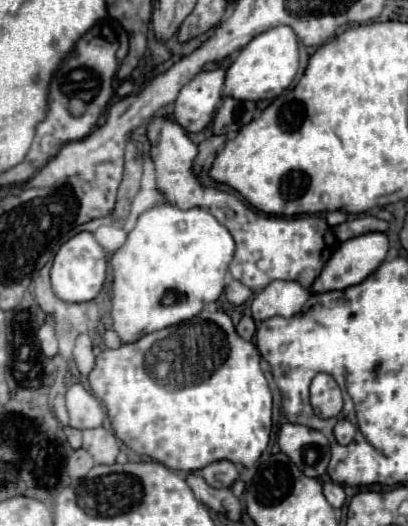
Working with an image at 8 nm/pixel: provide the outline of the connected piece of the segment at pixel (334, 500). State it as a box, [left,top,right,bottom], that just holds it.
[323,482,345,508]

